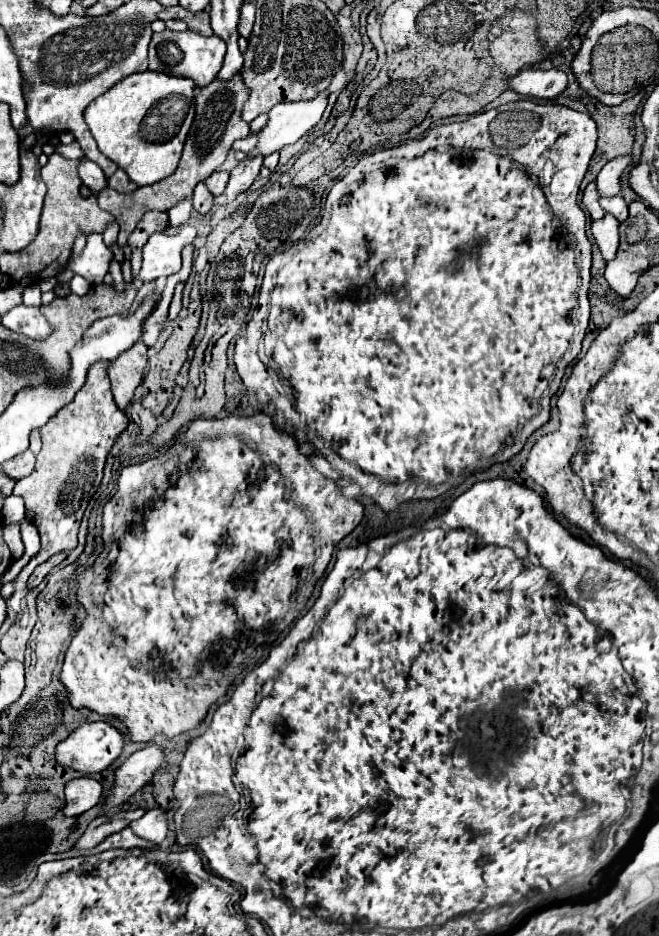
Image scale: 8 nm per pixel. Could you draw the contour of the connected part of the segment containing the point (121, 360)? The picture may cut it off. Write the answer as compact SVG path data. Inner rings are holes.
M138 341L138 345L134 345L134 349L128 349L126 353L122 353L122 357L118 357L118 361L114 361L106 373L110 377L112 383L112 395L116 405L124 411L132 397L134 397L134 389L142 383L142 375L144 375L144 367L146 367L146 351L148 347Z

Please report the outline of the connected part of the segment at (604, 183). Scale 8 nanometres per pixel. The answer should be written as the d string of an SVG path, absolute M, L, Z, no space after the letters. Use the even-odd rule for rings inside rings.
M616 157L608 161L596 177L596 187L600 197L614 197L620 193L620 177L622 171L630 167L630 157Z

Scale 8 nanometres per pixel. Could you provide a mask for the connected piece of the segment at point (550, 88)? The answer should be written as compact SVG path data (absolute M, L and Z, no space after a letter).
M524 69L510 77L508 89L516 91L520 95L536 97L536 99L554 99L558 97L568 83L566 73L550 69L550 71L540 71L540 69Z

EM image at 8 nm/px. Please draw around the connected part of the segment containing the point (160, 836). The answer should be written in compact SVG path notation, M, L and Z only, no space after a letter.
M150 809L138 821L132 821L130 827L138 837L160 845L168 833L168 819L162 809Z

